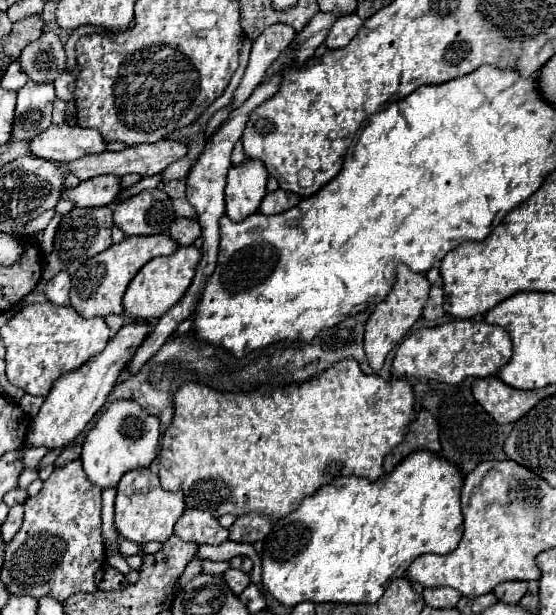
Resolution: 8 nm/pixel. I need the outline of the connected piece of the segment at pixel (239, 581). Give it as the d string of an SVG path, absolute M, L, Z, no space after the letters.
M229 568L227 572L223 572L223 578L225 578L227 586L233 590L233 594L237 594L237 596L239 596L239 594L245 590L245 586L249 584L249 576L247 576L245 572L233 570L233 568Z

